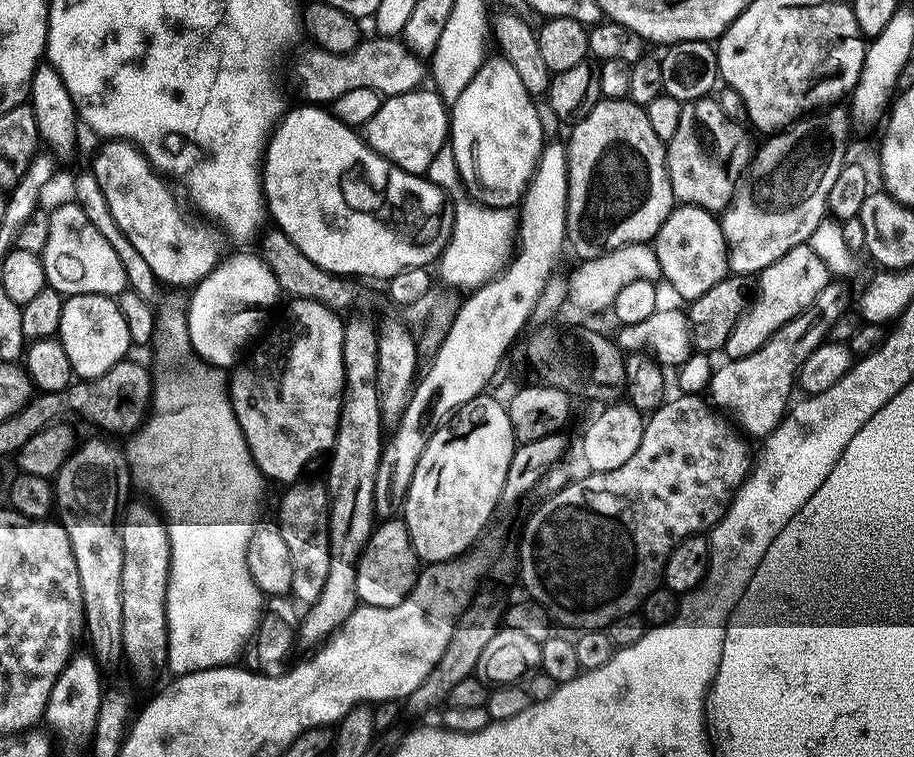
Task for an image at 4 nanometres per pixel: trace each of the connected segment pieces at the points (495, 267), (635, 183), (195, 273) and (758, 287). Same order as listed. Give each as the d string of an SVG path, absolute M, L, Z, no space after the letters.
M444 143L438 154L434 154L434 162L430 162L426 176L443 190L454 205L452 237L438 261L441 278L448 284L464 286L470 290L501 275L514 256L514 245L518 240L517 213L512 208L487 208L469 196L467 188L460 181L460 171L456 169L451 143Z
M601 98L594 106L594 110L590 110L590 114L586 114L586 118L576 121L571 132L572 137L566 140L568 150L568 227L566 229L566 240L570 248L571 244L576 252L582 251L583 248L592 248L588 250L599 254L608 251L609 248L617 248L623 244L642 244L655 238L662 226L662 222L666 222L666 218L672 213L674 197L672 195L670 174L668 173L666 144L665 141L658 138L658 134L654 134L654 129L650 127L650 118L646 118L646 107L635 104L633 100L627 98L623 100L605 100Z
M114 139L101 144L104 145L97 150L90 171L98 178L98 186L102 186L102 194L106 194L106 206L110 206L110 214L114 214L114 222L118 222L122 234L126 234L126 238L134 242L134 250L146 258L157 281L187 286L199 284L218 263L211 234L204 228L188 228L171 190L160 181L163 179L136 145Z
M810 244L794 246L778 262L766 266L758 273L757 282L754 284L754 299L747 305L743 315L730 332L730 338L726 338L722 352L728 360L737 360L746 354L754 354L762 345L772 337L782 326L798 314L802 314L816 301L818 294L826 290L830 282L829 268L814 252Z

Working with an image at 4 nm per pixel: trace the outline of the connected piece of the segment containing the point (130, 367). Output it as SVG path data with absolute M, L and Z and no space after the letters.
M125 358L115 364L106 374L96 380L73 383L70 389L72 404L76 408L85 408L87 414L108 432L128 432L132 434L144 423L154 396L154 376L132 358Z

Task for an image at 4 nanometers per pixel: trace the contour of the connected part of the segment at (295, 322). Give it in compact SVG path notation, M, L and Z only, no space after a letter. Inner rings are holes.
M289 299L287 303L288 309L272 336L268 352L258 353L256 360L245 359L231 373L230 395L240 433L246 438L250 454L261 473L269 481L292 482L319 452L327 453L336 443L340 405L344 399L345 321L317 300Z

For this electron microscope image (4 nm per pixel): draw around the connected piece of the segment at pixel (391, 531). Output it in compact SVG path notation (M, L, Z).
M403 519L388 520L385 524L377 523L372 530L372 537L368 539L368 545L360 553L360 560L356 563L356 589L360 595L359 603L370 608L389 608L398 606L416 585L418 575L418 557L414 546L410 542L408 528Z

